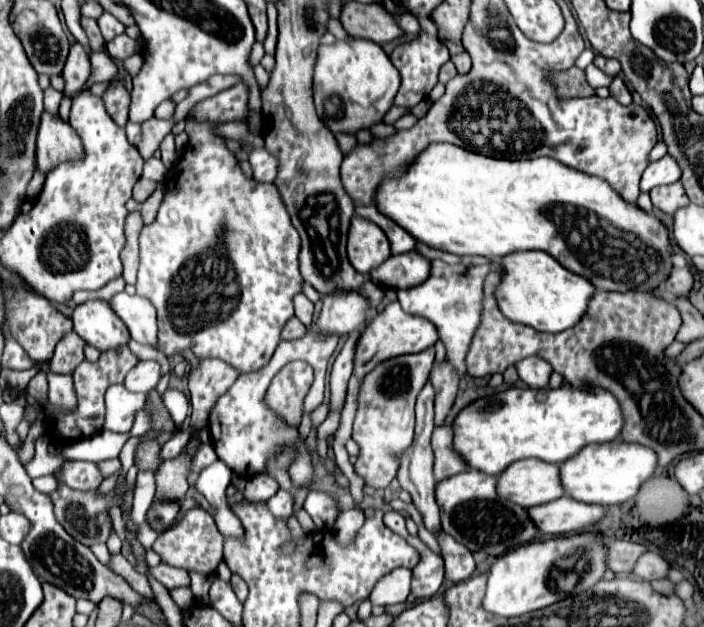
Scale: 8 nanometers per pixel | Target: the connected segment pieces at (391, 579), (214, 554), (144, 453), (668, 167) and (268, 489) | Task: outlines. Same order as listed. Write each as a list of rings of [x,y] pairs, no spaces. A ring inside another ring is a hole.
[[[399,567],[379,579],[369,598],[373,606],[395,605],[405,603],[411,591],[411,569]]]
[[[189,509],[177,523],[173,523],[165,533],[157,537],[157,541],[151,547],[161,561],[181,567],[181,569],[193,569],[193,571],[203,571],[203,573],[215,573],[217,565],[223,559],[223,535],[219,533],[215,519],[211,513],[205,509]]]
[[[155,439],[139,445],[137,455],[135,455],[137,467],[139,467],[139,469],[153,469],[153,471],[155,471],[155,469],[159,467],[159,459],[157,459],[159,449],[161,449],[161,447],[155,443]]]
[[[665,155],[663,159],[649,163],[649,167],[643,171],[639,189],[651,191],[653,187],[675,183],[675,181],[679,181],[679,177],[681,177],[681,169],[679,169],[677,161],[671,155]]]
[[[255,475],[247,481],[243,497],[251,503],[265,503],[269,501],[279,489],[279,483],[269,475]]]

